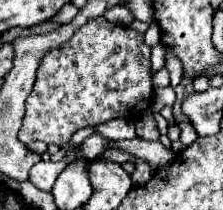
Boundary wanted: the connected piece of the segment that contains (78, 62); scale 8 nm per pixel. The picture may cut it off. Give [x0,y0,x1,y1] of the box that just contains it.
[19,18,151,146]

